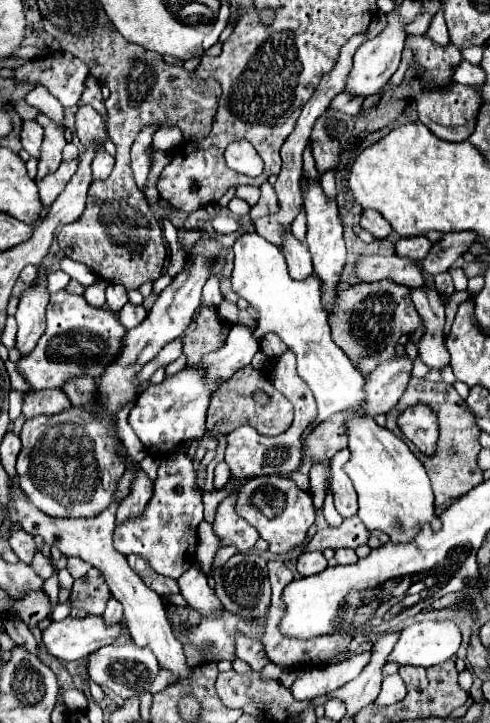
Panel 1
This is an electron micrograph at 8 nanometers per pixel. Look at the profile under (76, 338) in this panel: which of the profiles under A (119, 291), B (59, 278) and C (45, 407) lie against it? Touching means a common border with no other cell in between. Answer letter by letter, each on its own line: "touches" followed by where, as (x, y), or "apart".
A: touches (110, 310)
B: touches (58, 290)
C: touches (46, 388)

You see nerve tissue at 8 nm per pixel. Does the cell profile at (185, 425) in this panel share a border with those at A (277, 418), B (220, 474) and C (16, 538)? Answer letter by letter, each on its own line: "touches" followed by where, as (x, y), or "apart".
A: touches (213, 395)
B: apart
C: apart

